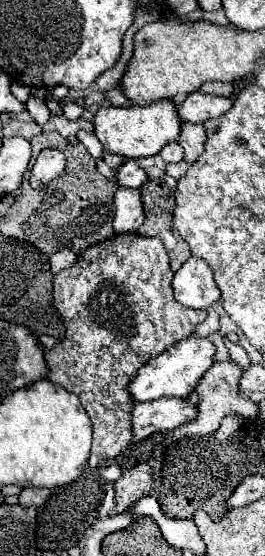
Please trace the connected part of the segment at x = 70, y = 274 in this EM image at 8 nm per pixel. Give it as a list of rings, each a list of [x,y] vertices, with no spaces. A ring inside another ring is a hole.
[[[114,234],[112,238],[108,238],[108,242],[90,246],[84,254],[78,256],[74,266],[54,276],[52,304],[66,326],[66,338],[52,350],[44,352],[48,366],[46,378],[80,396],[80,402],[94,424],[94,442],[88,460],[92,464],[98,464],[98,460],[104,458],[116,458],[134,442],[130,422],[134,400],[128,392],[128,384],[132,382],[136,372],[150,358],[156,358],[158,354],[168,350],[182,336],[192,334],[196,324],[206,318],[206,310],[194,310],[174,300],[172,278],[174,270],[170,268],[170,260],[160,238],[144,238],[140,234]]]

